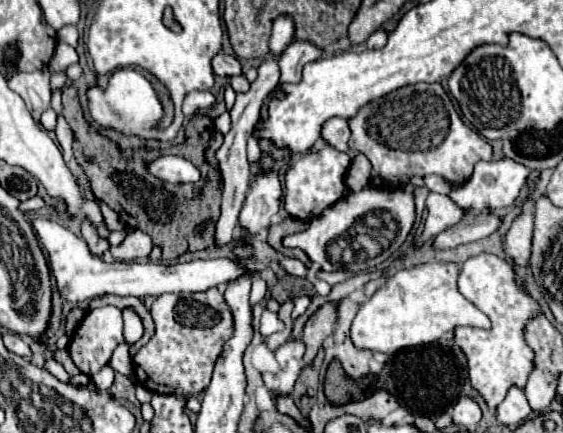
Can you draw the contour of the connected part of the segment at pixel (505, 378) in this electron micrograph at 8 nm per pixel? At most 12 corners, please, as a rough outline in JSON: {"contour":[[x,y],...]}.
{"contour":[[468,258],[458,288],[492,320],[456,328],[470,382],[490,410],[524,388],[540,312],[510,264]]}

